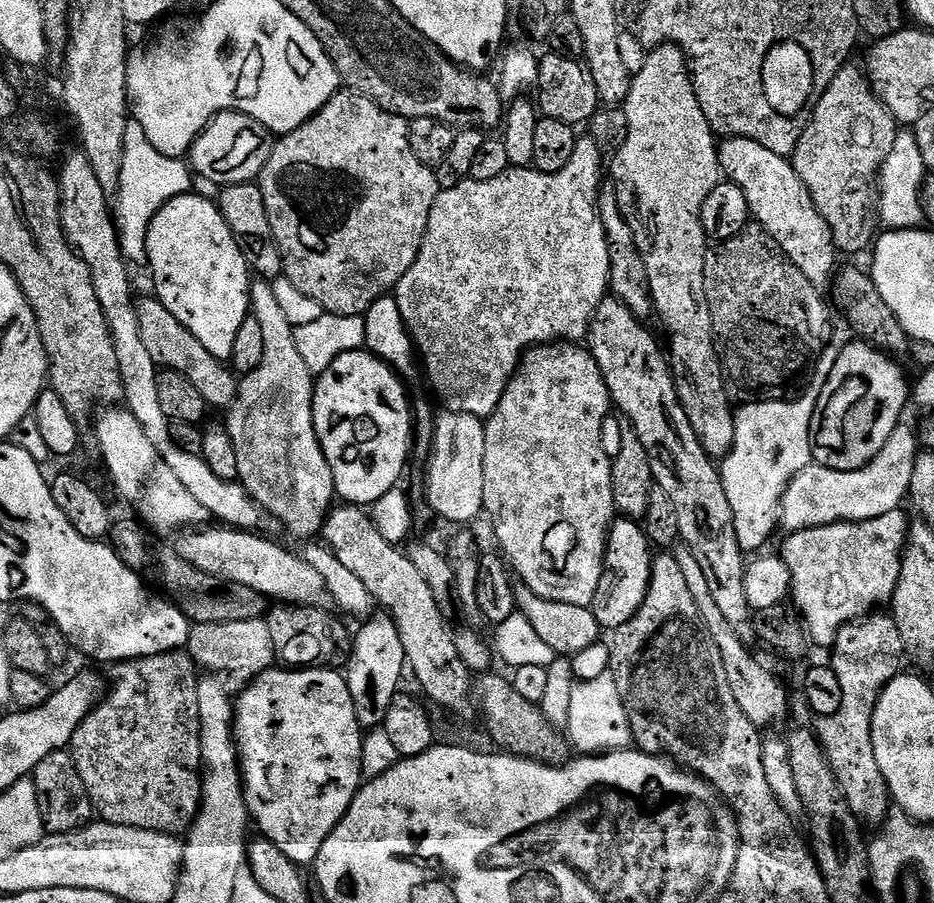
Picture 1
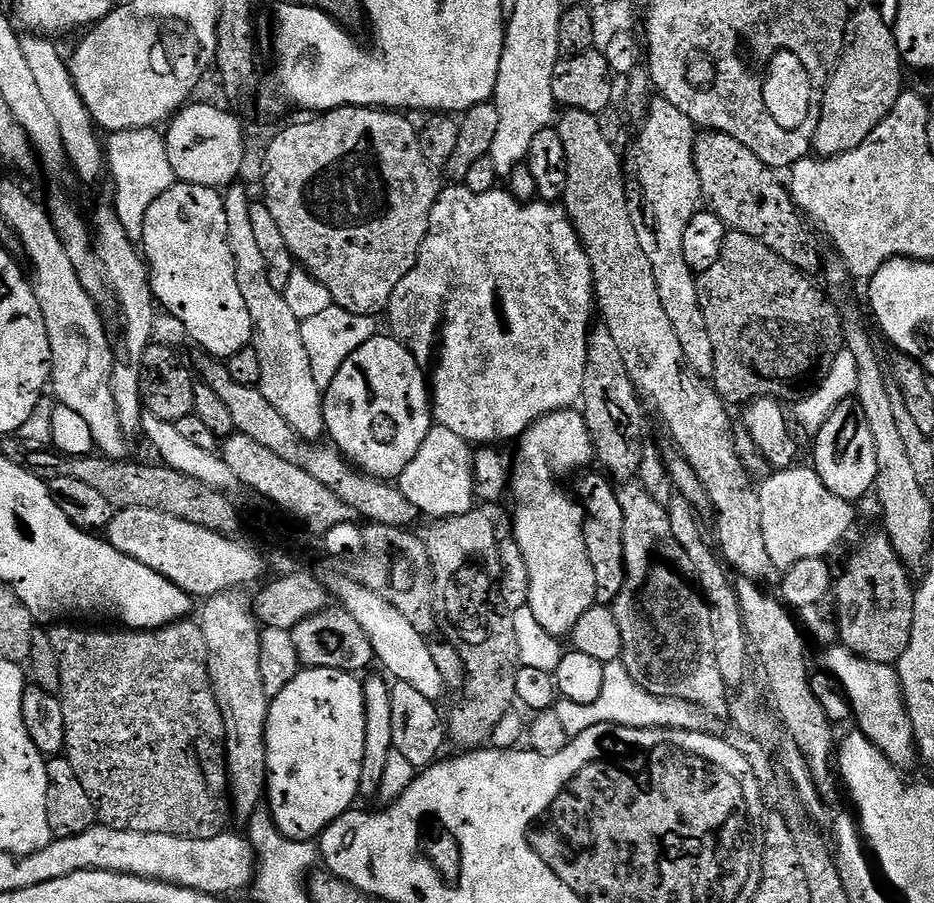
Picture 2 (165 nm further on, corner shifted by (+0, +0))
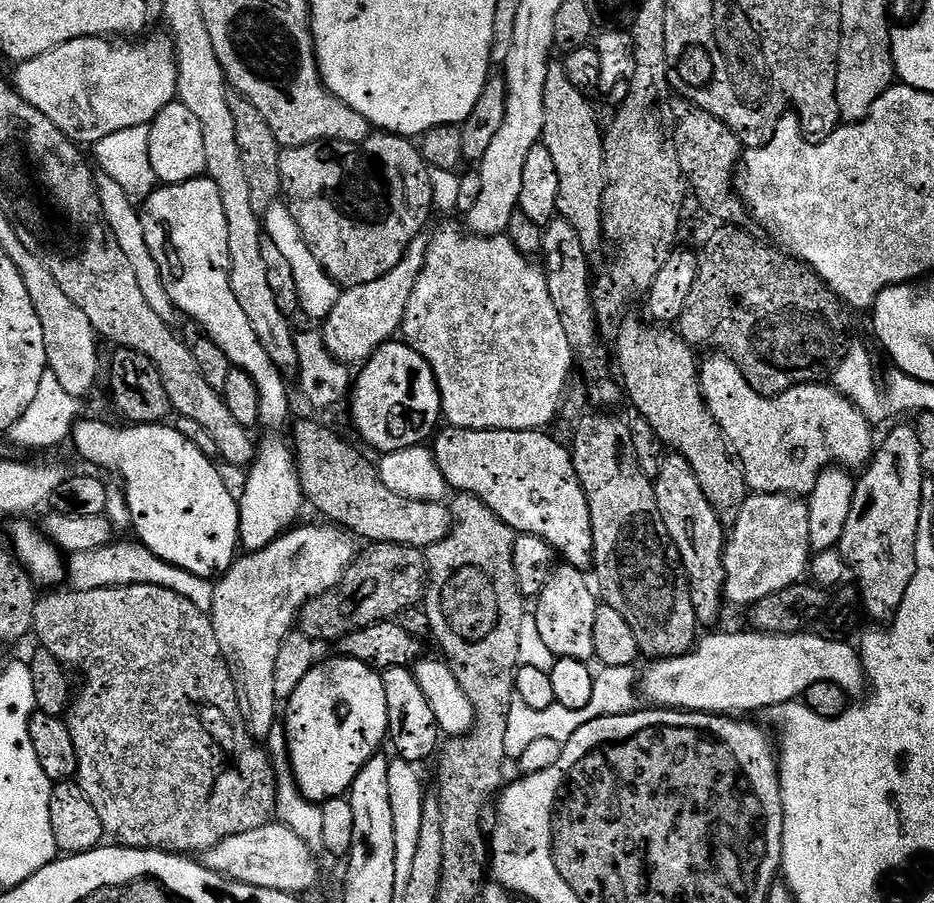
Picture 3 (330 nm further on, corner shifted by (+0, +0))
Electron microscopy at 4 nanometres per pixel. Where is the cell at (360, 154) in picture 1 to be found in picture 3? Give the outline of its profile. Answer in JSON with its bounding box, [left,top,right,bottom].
[280,130,432,288]

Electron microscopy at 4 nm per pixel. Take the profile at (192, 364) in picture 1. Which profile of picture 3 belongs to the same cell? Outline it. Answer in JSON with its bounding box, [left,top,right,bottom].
[291,420,454,550]

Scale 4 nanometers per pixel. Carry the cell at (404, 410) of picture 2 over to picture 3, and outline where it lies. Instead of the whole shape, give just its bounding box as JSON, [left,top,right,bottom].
[350,342,442,453]

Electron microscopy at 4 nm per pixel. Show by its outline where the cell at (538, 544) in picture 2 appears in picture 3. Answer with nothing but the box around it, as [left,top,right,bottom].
[534,562,598,661]

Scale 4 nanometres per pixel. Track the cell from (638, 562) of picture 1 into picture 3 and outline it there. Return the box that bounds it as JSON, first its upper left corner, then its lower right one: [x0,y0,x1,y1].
[431,426,594,570]

